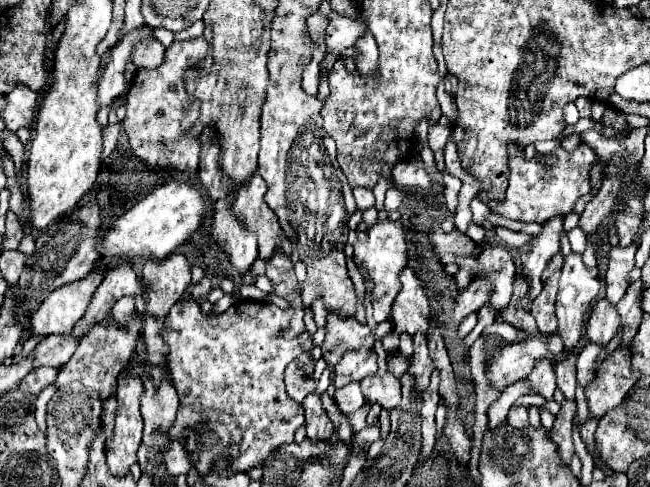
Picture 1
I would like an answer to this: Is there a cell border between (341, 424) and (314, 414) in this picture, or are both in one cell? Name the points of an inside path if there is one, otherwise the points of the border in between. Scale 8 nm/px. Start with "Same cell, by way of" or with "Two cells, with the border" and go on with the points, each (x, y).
Two cells, with the border (320, 395), (323, 408), (326, 409), (328, 417), (330, 417), (331, 422), (333, 423), (335, 436)

